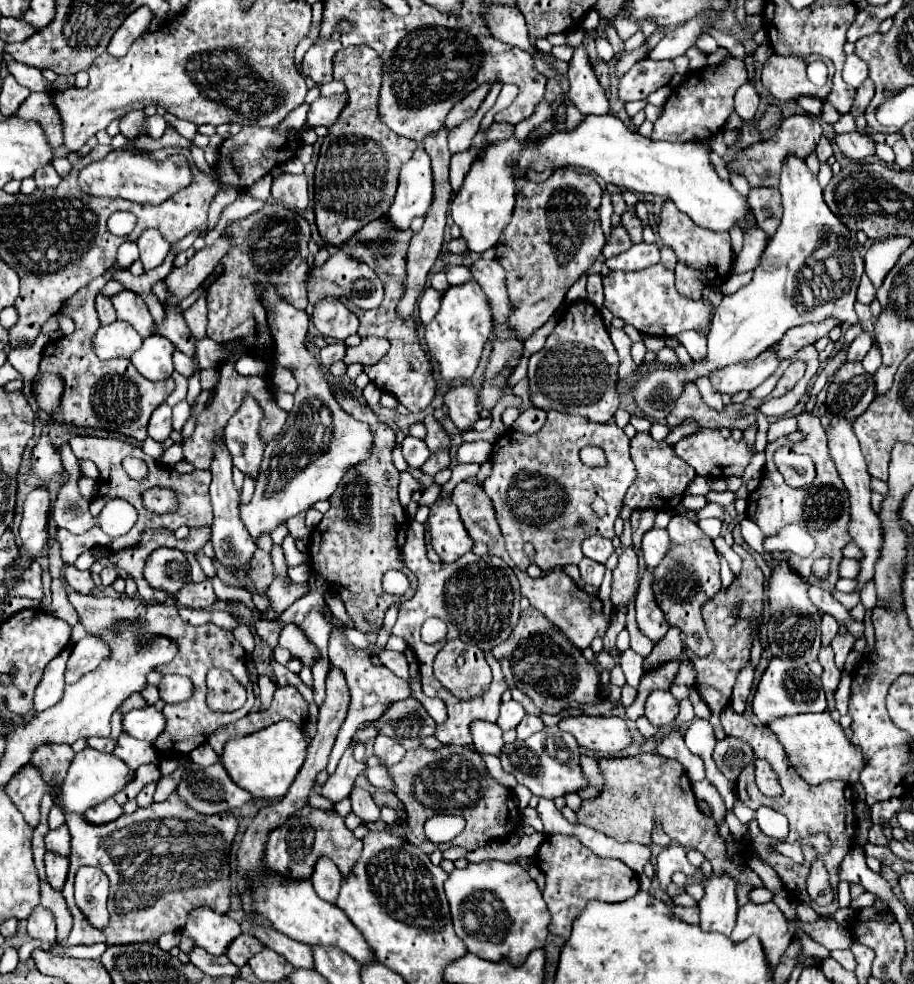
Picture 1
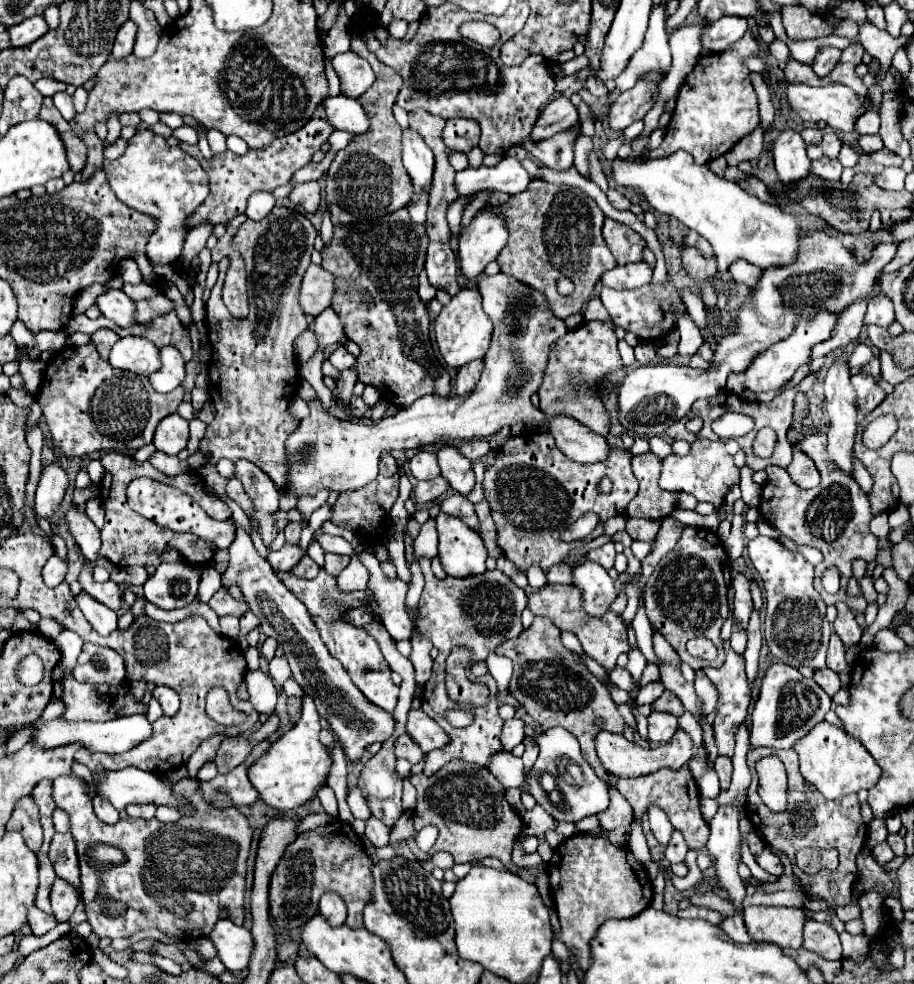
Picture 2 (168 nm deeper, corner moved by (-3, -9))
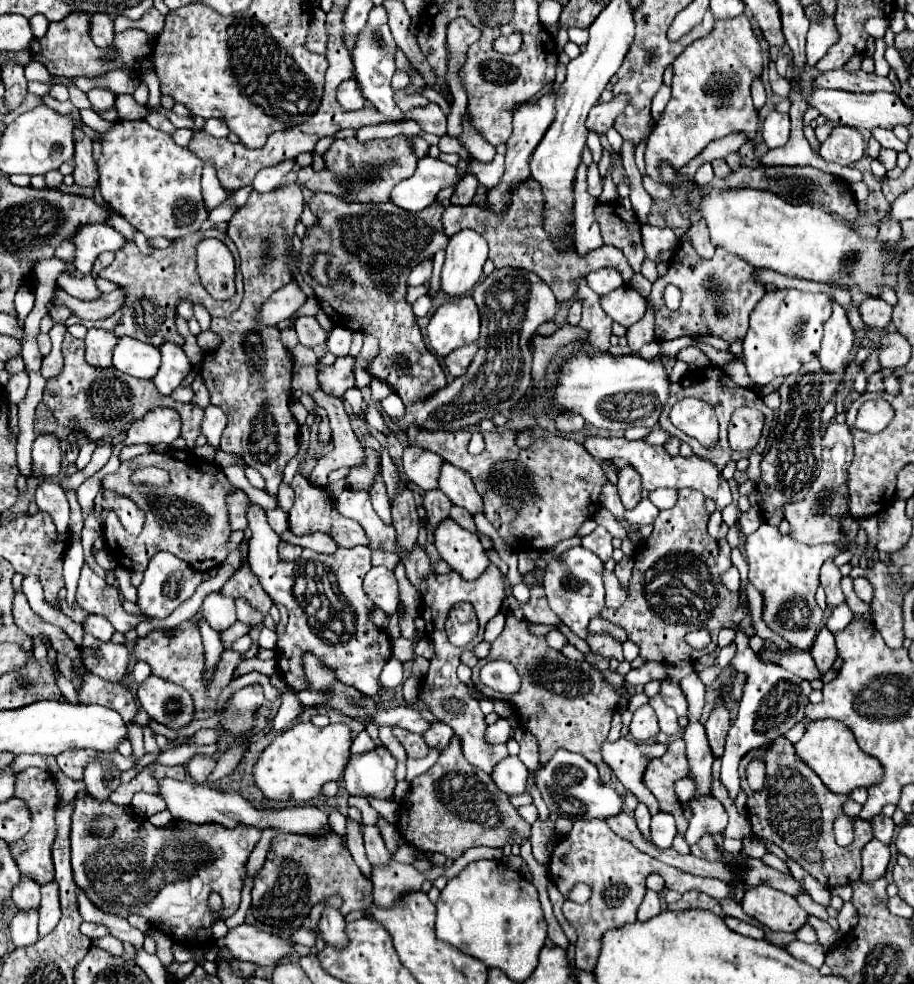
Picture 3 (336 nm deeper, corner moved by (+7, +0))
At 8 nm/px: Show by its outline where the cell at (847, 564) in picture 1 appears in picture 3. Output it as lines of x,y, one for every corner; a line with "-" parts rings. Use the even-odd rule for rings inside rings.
762,524
756,532
746,538
744,554
748,560
748,578
750,582
762,592
764,598
764,622
768,628
778,632
788,644
800,650
810,650
820,626
824,612
814,600
814,592
818,586
818,572
826,558
837,556
834,544
820,544
820,546
806,546
790,536
780,534
776,526

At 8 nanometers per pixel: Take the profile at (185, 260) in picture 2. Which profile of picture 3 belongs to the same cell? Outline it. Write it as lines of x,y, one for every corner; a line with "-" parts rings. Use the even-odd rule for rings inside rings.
204,162
204,174
202,174
202,194
206,200
206,206
214,210
220,202
228,198
228,190
222,188
222,184
216,178
216,166
214,162

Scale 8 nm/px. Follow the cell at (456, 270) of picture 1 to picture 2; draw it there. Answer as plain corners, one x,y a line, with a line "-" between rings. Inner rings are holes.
430,243
428,255
426,255
426,273
430,283
436,289
446,289
450,295
456,295
460,291
456,273
458,273
458,259
452,253
450,245

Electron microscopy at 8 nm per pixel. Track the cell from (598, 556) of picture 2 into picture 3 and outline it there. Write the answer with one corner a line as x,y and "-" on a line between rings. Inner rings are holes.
596,526
596,530
582,540
582,546
592,550
594,554
600,556
602,562
606,562
608,558
612,558
612,544
610,542
612,542
612,534
606,528

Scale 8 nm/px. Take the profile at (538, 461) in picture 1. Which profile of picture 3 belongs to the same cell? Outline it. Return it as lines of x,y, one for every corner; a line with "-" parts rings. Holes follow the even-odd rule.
538,426
532,428
534,444
528,450
516,446
516,432
486,432
484,434
484,450
478,456
468,452
470,432
426,432
422,428
408,428
408,444
426,448
452,466
464,470
480,496
484,498
484,516
494,524
498,534
512,548
532,548
532,550
548,550
556,542
564,538
572,538
576,530
592,518
598,508
600,488
606,482
606,474
602,470
602,460
590,456
586,448
572,438
550,434
-
502,504
512,504
518,510
518,518
504,524
498,516

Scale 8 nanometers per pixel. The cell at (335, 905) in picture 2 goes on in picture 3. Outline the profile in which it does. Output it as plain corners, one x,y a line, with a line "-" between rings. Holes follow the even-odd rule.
324,908
322,918
318,922
318,932
320,932
320,936
322,936
326,946
332,946
332,948
348,946
344,926
346,926
346,922
344,922
344,916
340,914
340,910

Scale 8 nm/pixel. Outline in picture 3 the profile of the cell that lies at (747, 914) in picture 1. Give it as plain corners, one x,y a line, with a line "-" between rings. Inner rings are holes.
766,884
748,888
742,908
746,914
774,932
796,932
806,924
808,918
804,908
800,908
792,896
786,896
784,892

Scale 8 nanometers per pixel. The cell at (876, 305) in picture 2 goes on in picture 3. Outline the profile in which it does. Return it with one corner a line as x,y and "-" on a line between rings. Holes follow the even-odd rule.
864,300
860,304
860,316
866,324
884,330
892,320
892,306
884,300

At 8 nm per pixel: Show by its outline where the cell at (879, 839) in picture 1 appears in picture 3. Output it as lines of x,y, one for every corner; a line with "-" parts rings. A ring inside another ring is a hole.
876,838
870,840
866,844
866,848
862,850
864,870
862,870
860,880
868,884
868,882
874,882
874,880
882,878
886,868
888,868
888,862
890,862
890,848

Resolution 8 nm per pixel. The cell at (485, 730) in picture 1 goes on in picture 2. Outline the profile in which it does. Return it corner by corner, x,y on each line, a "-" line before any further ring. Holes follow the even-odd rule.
500,749
492,753
488,769
504,787
522,787
524,765
522,765
522,759
514,757
510,751

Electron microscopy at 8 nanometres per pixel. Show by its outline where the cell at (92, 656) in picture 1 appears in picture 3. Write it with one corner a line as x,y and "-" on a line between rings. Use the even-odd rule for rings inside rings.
90,634
84,636
82,644
82,658
86,668
110,682
120,682
126,674
126,668
130,664
130,652
122,644
106,644

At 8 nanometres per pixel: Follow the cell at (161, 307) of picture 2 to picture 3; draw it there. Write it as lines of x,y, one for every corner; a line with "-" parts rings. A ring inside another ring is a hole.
116,288
110,294
102,294
90,302
76,300
76,298
68,296
66,292
60,292
60,290
56,290
52,296
52,304
68,306
72,310
72,314
82,318
82,320
102,320
102,318
114,314
122,306
122,300
124,300
124,296
122,296
120,288

